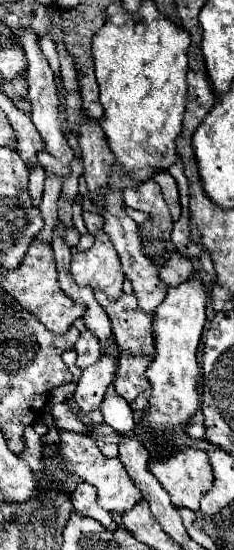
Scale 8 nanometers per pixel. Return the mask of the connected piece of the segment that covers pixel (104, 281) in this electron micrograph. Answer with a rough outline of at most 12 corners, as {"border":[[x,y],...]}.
{"border":[[103,231],[73,255],[79,287],[123,295],[119,255]]}

